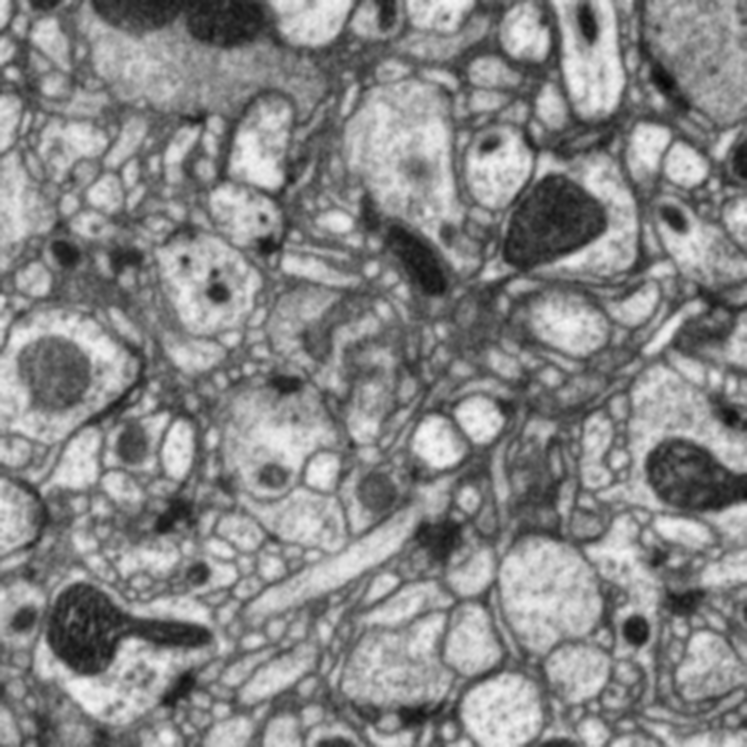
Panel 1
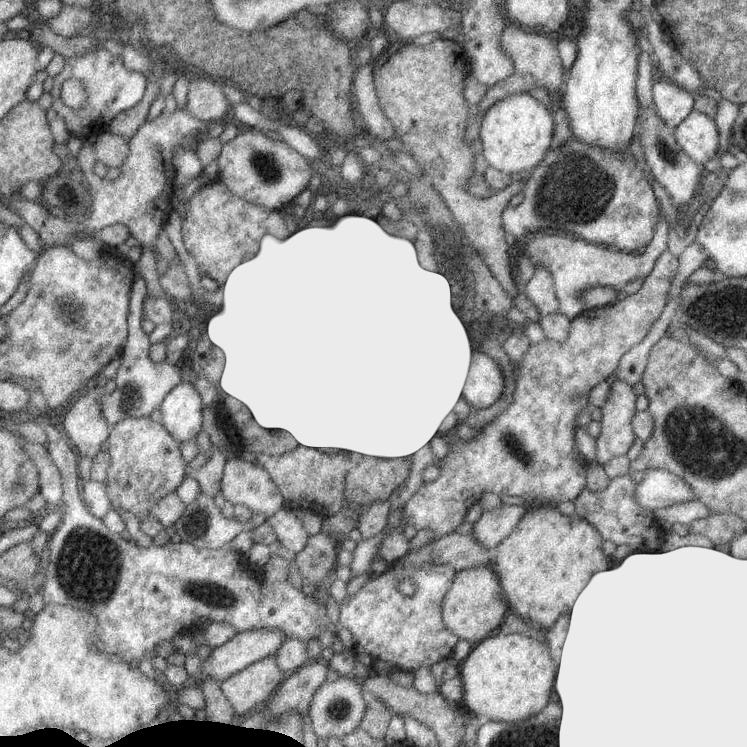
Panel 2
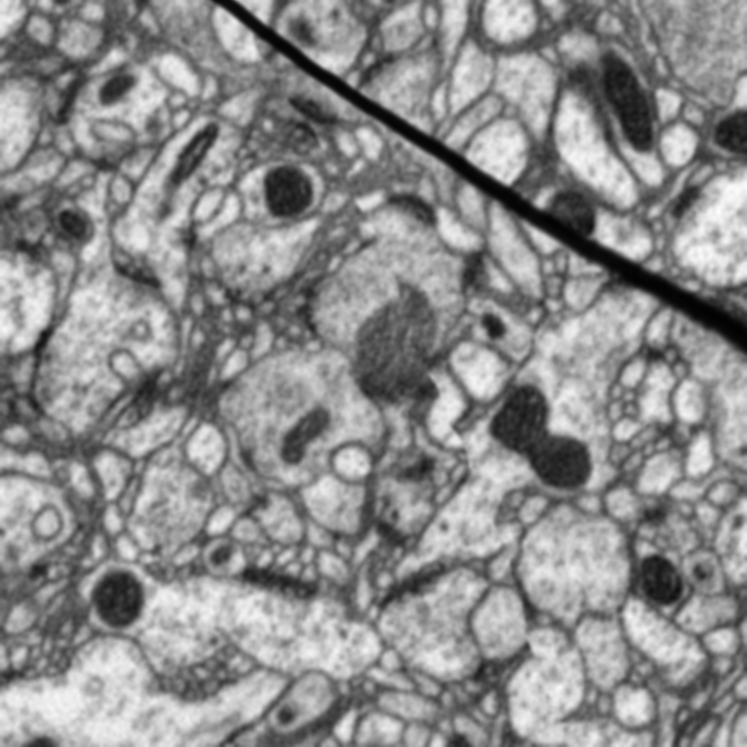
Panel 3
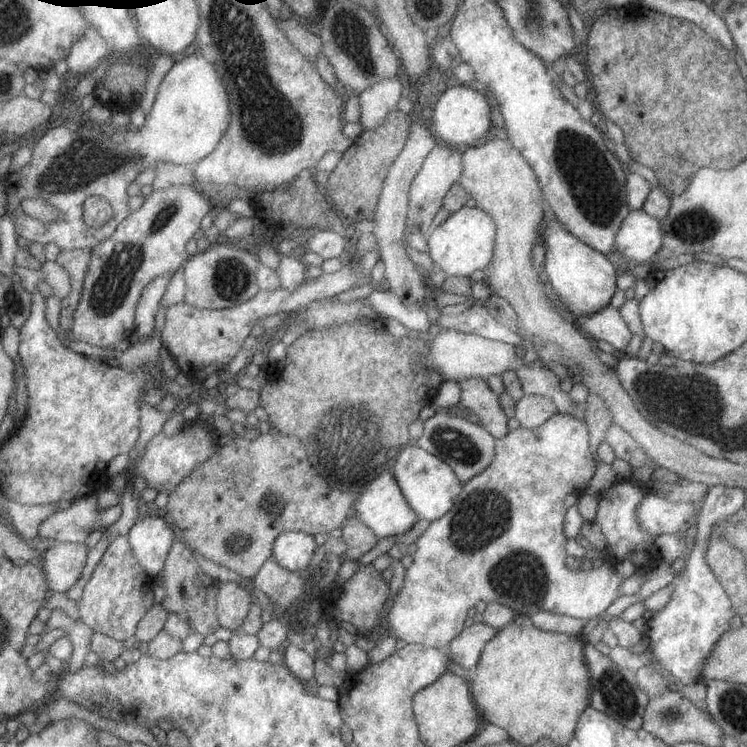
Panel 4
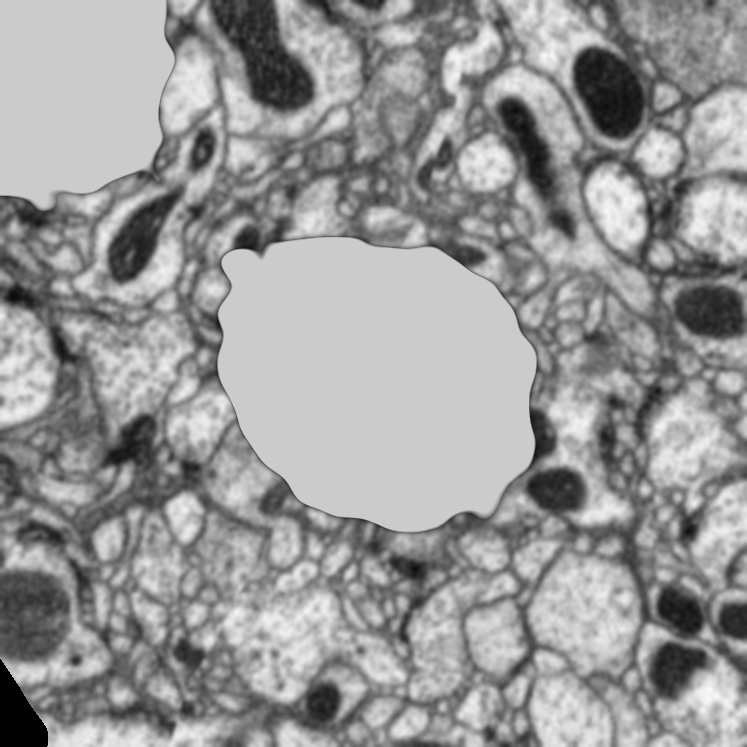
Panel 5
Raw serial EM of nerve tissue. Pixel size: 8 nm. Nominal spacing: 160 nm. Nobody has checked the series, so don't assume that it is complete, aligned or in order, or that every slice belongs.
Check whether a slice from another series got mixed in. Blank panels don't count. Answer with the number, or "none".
none

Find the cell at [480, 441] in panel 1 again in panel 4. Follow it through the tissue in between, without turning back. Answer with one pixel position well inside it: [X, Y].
[429, 486]

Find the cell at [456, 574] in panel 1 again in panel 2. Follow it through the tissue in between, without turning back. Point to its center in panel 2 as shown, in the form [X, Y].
[494, 525]

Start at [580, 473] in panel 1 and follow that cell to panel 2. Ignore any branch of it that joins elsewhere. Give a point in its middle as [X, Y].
[616, 439]

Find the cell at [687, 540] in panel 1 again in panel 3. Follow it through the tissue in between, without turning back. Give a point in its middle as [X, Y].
[659, 472]

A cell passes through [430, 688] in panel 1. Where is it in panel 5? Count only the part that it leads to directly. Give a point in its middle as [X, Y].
[436, 628]

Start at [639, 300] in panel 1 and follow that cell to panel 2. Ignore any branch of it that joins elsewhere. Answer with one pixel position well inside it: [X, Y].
[575, 265]

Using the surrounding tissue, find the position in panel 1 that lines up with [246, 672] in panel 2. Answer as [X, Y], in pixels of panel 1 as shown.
[242, 719]

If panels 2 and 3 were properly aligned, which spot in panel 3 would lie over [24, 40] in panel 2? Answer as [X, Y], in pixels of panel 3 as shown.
[38, 73]

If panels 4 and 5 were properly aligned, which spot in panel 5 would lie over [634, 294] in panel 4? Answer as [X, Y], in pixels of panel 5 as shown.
[671, 204]

